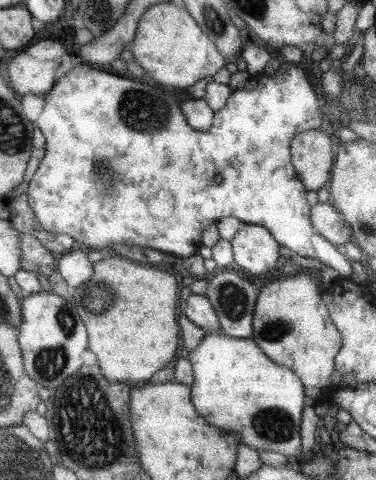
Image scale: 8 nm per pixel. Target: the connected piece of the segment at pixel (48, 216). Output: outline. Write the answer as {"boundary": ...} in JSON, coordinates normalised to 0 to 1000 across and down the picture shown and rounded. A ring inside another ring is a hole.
{"boundary":[[[753,127],[726,158],[705,152],[665,158],[660,173],[644,185],[617,190],[612,202],[601,208],[598,221],[569,235],[561,263],[545,275],[521,273],[497,256],[495,244],[487,235],[479,235],[473,215],[463,210],[457,198],[441,198],[420,185],[404,185],[399,177],[356,173],[356,169],[340,169],[338,163],[303,160],[303,152],[298,156],[277,152],[277,142],[266,148],[239,144],[239,135],[229,133],[197,140],[181,138],[173,150],[165,150],[162,158],[149,165],[146,177],[112,204],[117,208],[112,233],[96,246],[93,265],[114,277],[120,321],[101,342],[98,356],[90,358],[85,373],[77,377],[72,421],[112,479],[125,485],[186,490],[186,496],[223,519],[261,521],[274,527],[293,510],[340,506],[340,510],[367,510],[367,515],[404,515],[404,519],[452,527],[465,535],[473,531],[473,535],[489,540],[511,535],[521,527],[521,519],[532,515],[532,485],[553,469],[574,467],[574,460],[588,454],[612,450],[644,467],[691,469],[707,475],[731,494],[734,506],[747,515],[766,517],[777,529],[846,542],[846,546],[891,560],[902,577],[931,577],[939,558],[928,542],[904,531],[894,515],[862,500],[830,475],[827,431],[819,431],[819,419],[814,419],[811,390],[774,342],[771,302],[785,279],[851,265],[851,235],[846,235],[846,223],[840,223],[840,198],[835,198],[830,181],[814,173],[814,156],[803,152],[803,144],[787,144],[787,138]],[[574,365],[585,365],[588,379],[580,383],[569,381]]]}

